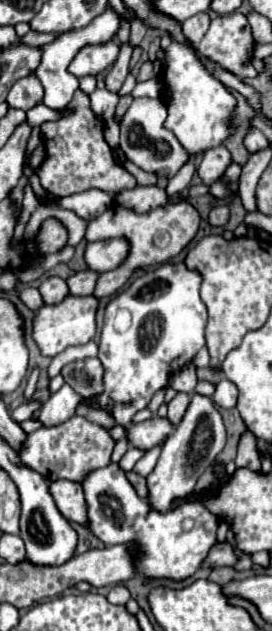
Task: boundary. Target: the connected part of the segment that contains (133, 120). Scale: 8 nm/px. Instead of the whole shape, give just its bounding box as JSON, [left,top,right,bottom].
[120,98,188,178]

